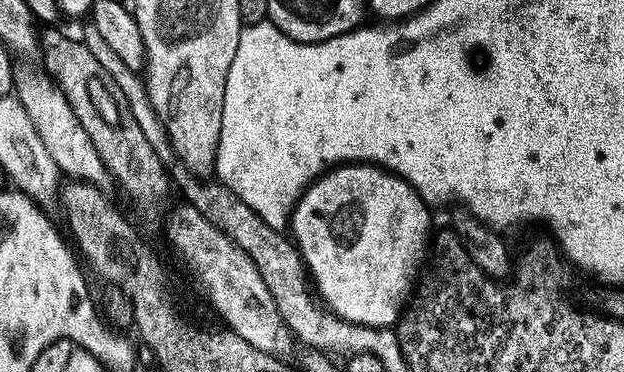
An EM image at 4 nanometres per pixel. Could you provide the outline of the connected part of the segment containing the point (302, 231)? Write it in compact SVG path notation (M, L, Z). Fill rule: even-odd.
M342 164L329 168L324 175L316 177L305 188L304 193L300 195L300 199L296 201L296 206L292 210L290 236L295 243L297 251L300 252L307 275L318 293L319 299L337 317L350 323L364 324L366 327L392 328L399 321L406 305L409 303L410 297L414 292L414 285L418 280L418 273L421 271L422 265L430 252L430 233L433 228L432 216L428 212L431 212L429 205L425 204L423 198L415 192L408 181L396 175L396 173L389 172L387 168L382 168L378 164Z

